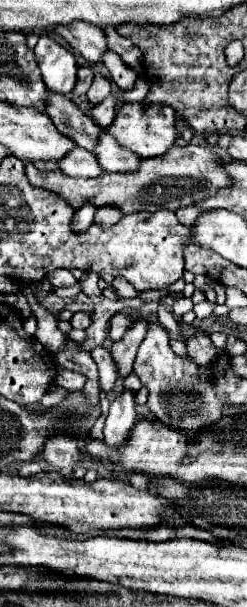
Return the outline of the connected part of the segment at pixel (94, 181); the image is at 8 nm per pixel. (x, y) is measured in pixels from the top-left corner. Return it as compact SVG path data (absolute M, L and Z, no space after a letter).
M187 144L185 148L171 146L167 154L157 158L147 158L141 162L137 172L129 174L105 174L99 178L71 178L63 172L41 172L35 164L25 164L25 174L31 186L51 190L55 194L65 196L65 200L73 208L81 208L85 202L93 202L95 206L119 206L123 214L141 212L141 210L157 210L157 208L171 208L179 210L181 206L193 204L193 200L203 200L215 196L219 188L227 188L227 172L219 168L225 164L219 154L215 154L213 146L209 144Z

